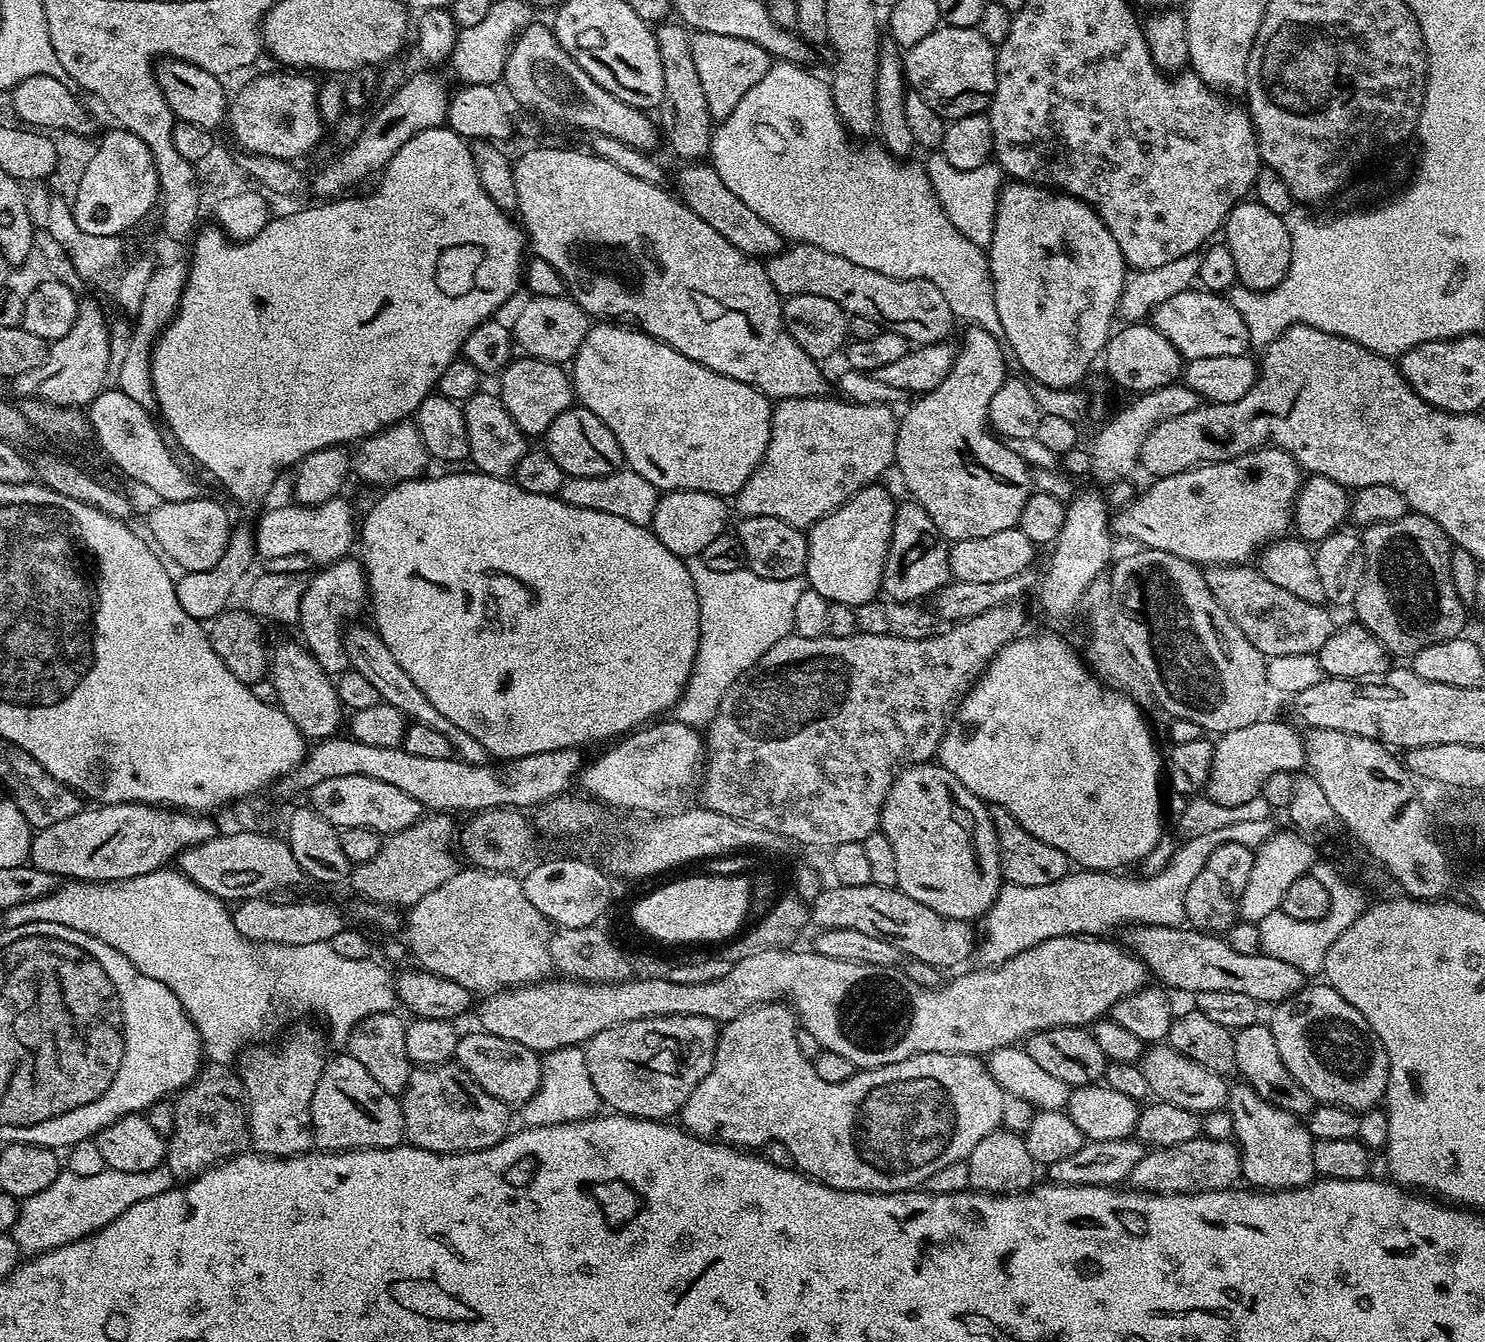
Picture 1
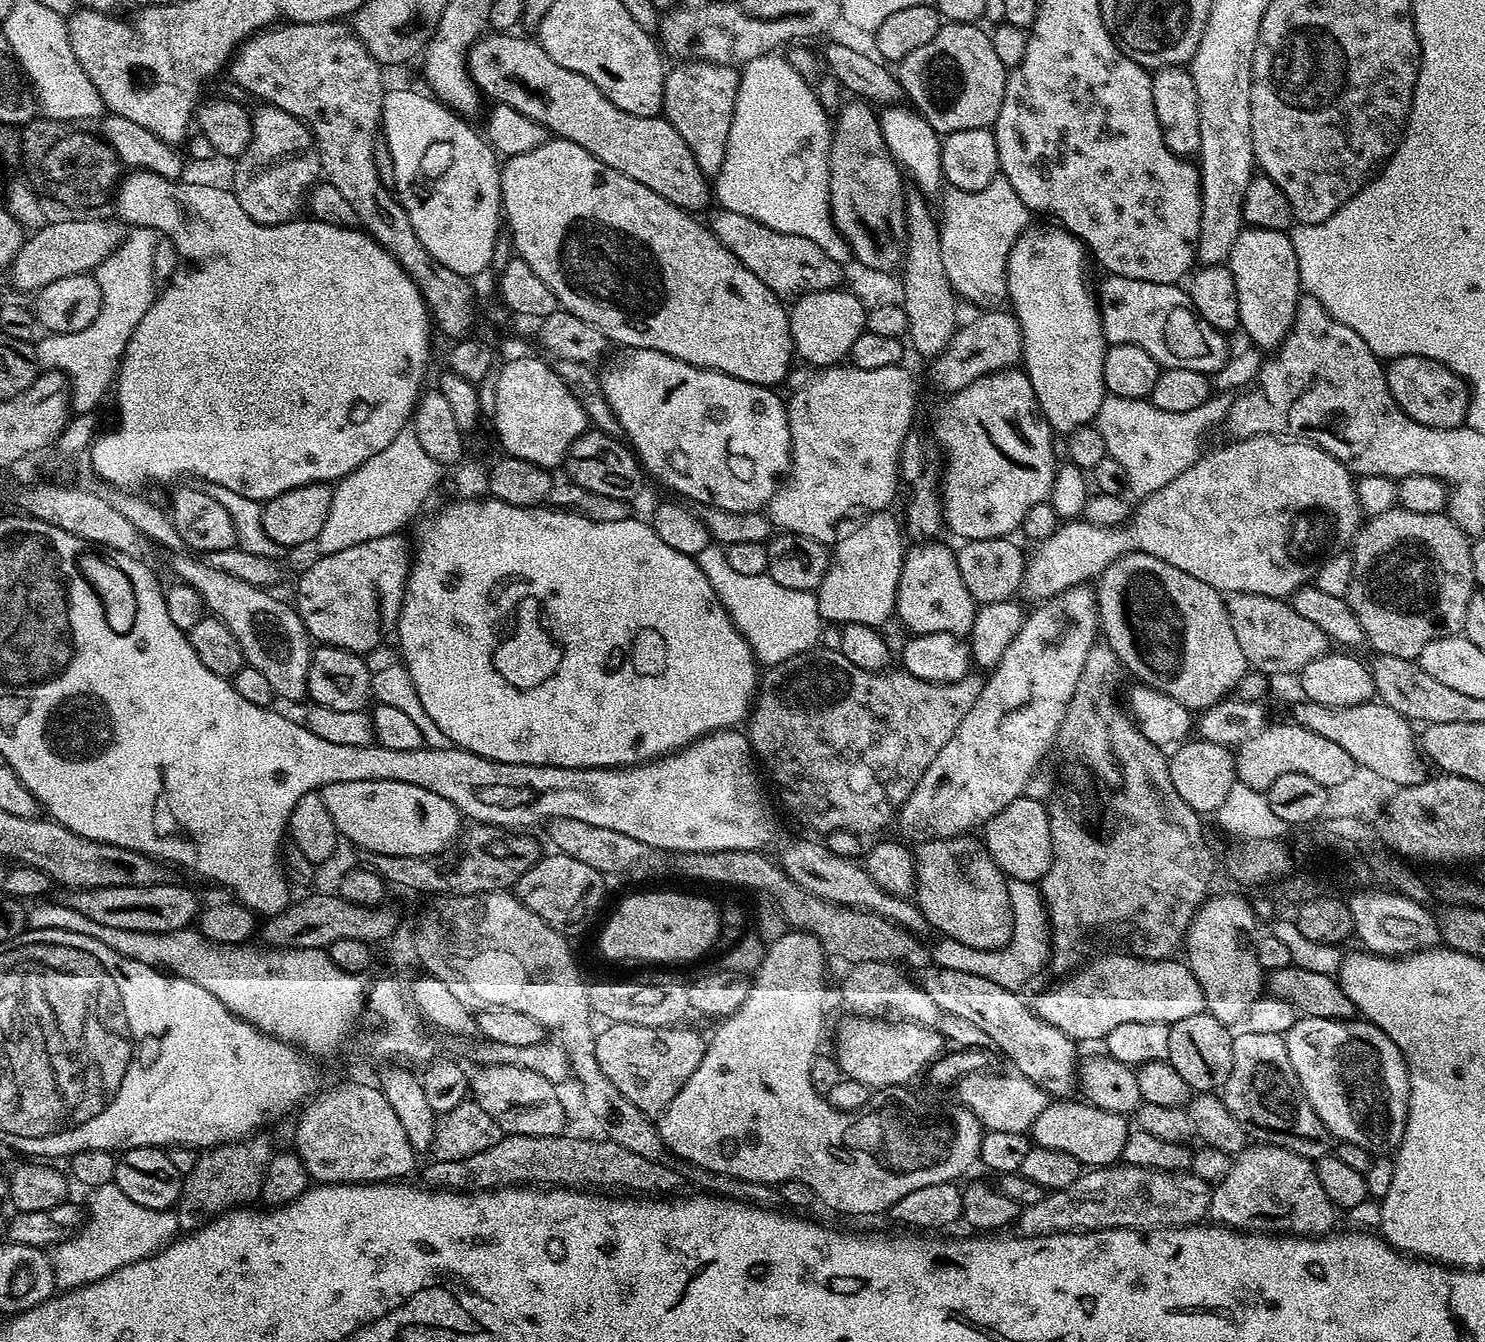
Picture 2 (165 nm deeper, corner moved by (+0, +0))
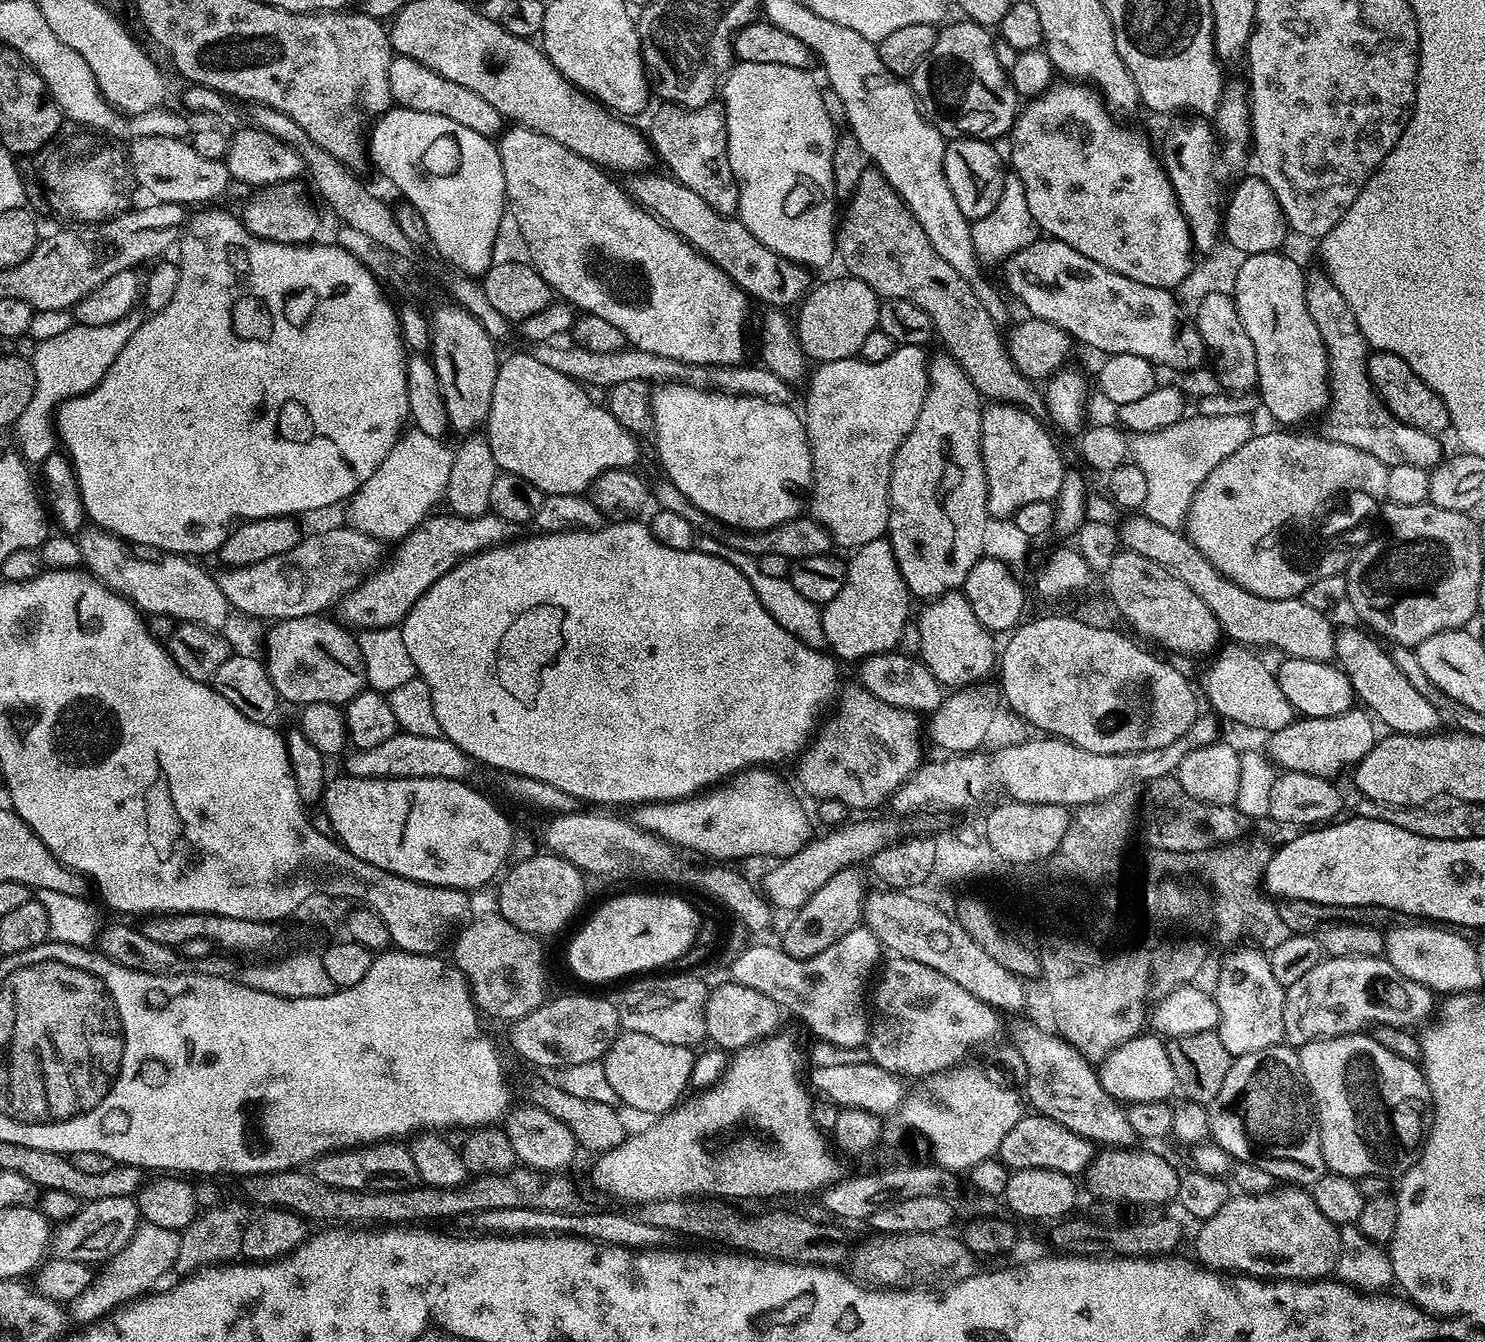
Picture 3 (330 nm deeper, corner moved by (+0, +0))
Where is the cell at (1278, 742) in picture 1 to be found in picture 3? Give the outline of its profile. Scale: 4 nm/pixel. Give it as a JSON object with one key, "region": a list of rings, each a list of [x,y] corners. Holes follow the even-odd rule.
{"region":[[[1353,706],[1342,714],[1326,718],[1296,718],[1282,730],[1267,737],[1266,752],[1281,769],[1289,772],[1336,778],[1343,768],[1351,769],[1362,758],[1366,758],[1366,754],[1370,754],[1378,739],[1375,727],[1377,728],[1377,725],[1373,717],[1360,706]]]}

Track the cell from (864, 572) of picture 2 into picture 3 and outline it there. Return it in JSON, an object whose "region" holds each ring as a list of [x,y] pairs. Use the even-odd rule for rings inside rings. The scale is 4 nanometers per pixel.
{"region":[[[881,538],[874,542],[866,542],[862,547],[855,549],[851,556],[852,560],[847,561],[848,577],[842,590],[829,604],[823,605],[820,617],[822,618],[824,643],[829,649],[832,647],[831,655],[841,661],[844,659],[861,662],[868,656],[891,652],[899,645],[902,630],[910,622],[910,616],[908,616],[910,593],[900,573],[898,562],[894,558],[894,550],[887,539]]]}

